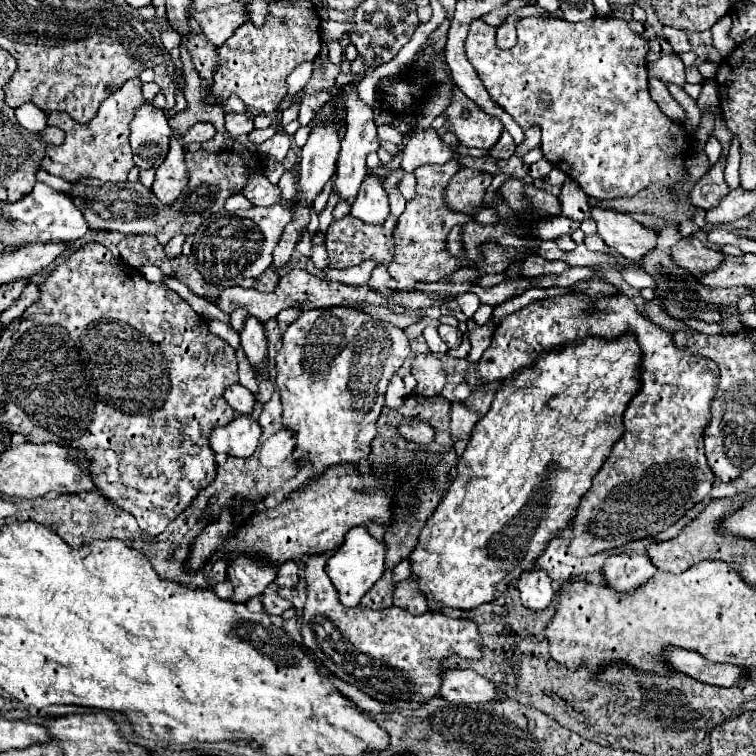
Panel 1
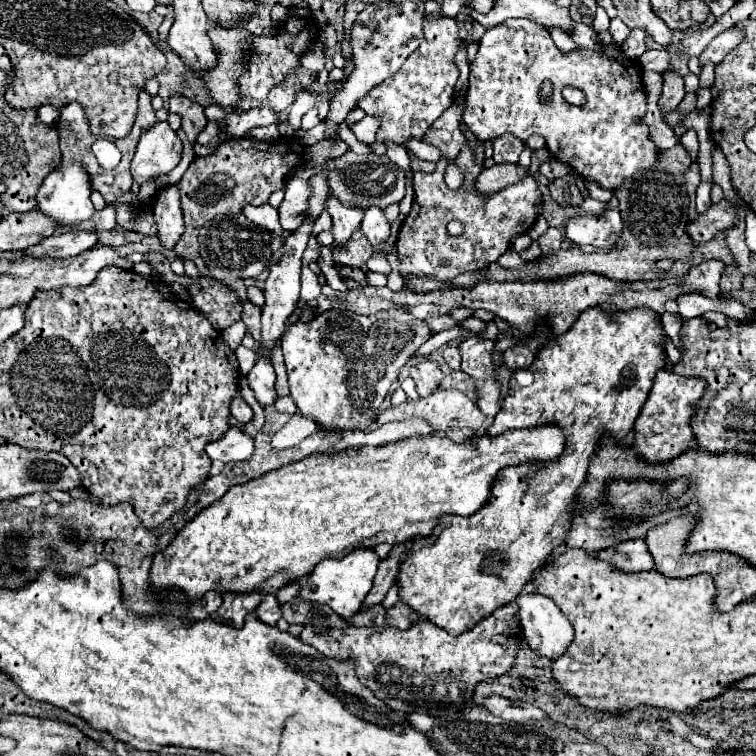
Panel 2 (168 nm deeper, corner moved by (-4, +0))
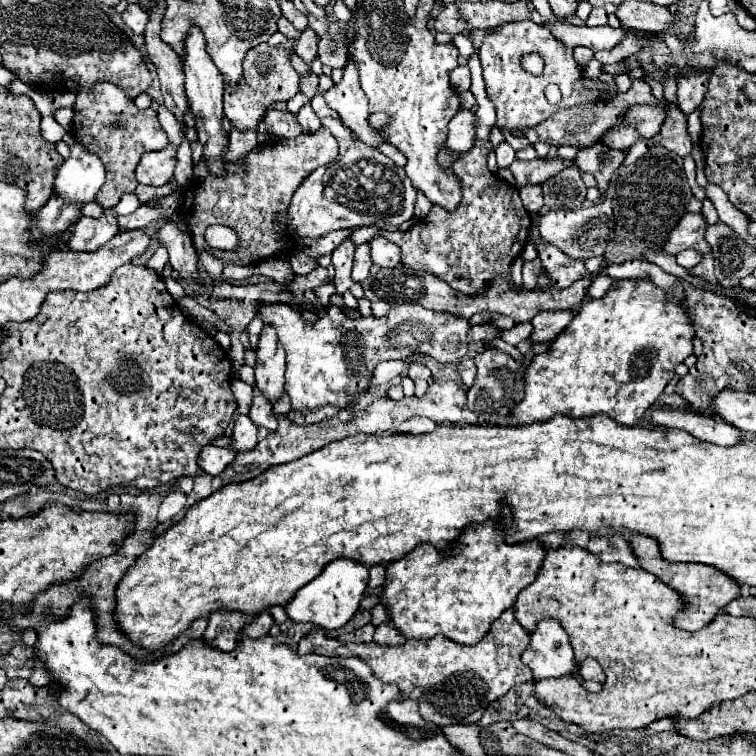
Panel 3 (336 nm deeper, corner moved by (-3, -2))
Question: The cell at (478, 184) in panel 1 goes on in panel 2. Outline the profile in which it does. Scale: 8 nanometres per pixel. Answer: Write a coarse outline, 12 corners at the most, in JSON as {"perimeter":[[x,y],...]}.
{"perimeter":[[494,164],[476,180],[480,194],[492,194],[528,176],[520,164]]}

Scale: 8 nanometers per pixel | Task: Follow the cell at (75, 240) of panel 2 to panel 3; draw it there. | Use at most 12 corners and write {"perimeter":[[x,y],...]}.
{"perimeter":[[81,216],[65,244],[73,252],[91,252],[119,232],[117,216]]}

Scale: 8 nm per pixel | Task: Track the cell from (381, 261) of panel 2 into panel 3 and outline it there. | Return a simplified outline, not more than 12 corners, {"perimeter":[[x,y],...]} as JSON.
{"perimeter":[[385,236],[371,238],[373,264],[393,268],[401,264],[399,246]]}

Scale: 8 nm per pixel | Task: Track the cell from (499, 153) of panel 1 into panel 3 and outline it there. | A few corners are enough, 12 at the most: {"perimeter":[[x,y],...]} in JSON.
{"perimeter":[[507,142],[495,146],[499,168],[509,168],[515,150]]}

